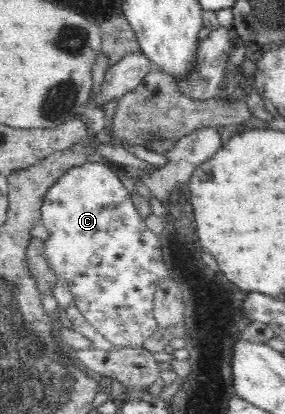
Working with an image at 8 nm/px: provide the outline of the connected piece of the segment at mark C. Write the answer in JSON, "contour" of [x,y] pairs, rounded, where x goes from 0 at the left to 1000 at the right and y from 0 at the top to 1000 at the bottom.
{"contour":[[[361,386],[351,391],[305,389],[291,396],[239,406],[235,415],[225,415],[221,425],[165,459],[165,469],[151,483],[140,536],[147,536],[151,546],[175,560],[172,575],[161,580],[165,626],[179,630],[179,640],[186,640],[193,650],[204,674],[235,676],[239,693],[256,710],[256,734],[284,751],[284,758],[312,783],[382,821],[404,841],[505,838],[509,821],[533,814],[558,795],[537,758],[540,710],[554,703],[558,688],[572,681],[572,674],[593,671],[593,650],[572,630],[572,604],[565,601],[572,594],[568,580],[558,577],[551,565],[516,551],[509,534],[488,522],[488,514],[481,514],[481,505],[474,505],[467,486],[460,486],[460,471],[446,461],[446,454],[425,442],[407,406]]]}

